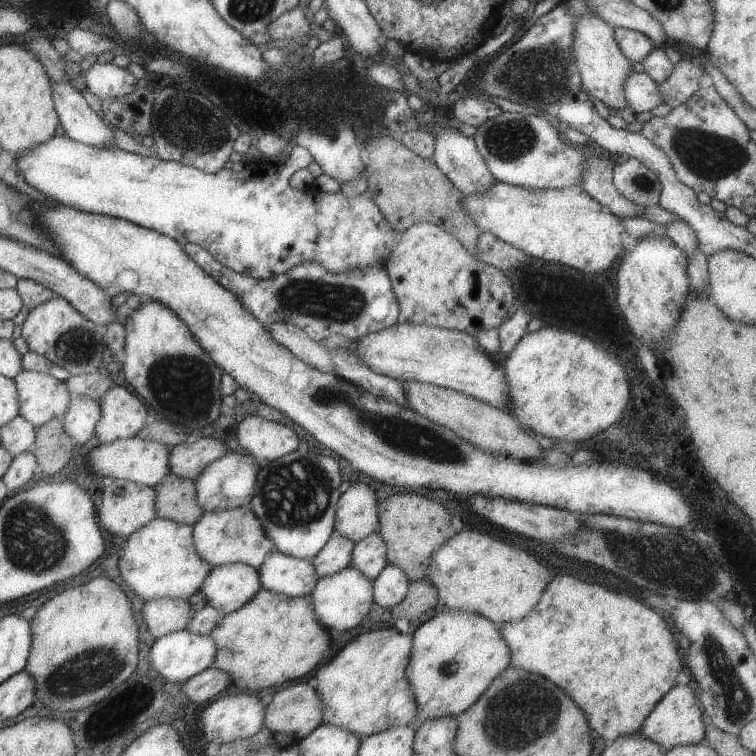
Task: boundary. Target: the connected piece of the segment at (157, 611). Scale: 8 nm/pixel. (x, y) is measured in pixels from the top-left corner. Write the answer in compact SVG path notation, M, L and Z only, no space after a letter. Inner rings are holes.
M168 597L147 601L142 607L143 620L156 639L168 633L183 631L194 613L187 600Z

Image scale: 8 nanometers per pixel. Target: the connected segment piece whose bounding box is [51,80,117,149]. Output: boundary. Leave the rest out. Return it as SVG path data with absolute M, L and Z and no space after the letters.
M54 83L55 109L65 133L74 140L101 149L114 149L116 137L111 126L98 116L84 95L68 83Z

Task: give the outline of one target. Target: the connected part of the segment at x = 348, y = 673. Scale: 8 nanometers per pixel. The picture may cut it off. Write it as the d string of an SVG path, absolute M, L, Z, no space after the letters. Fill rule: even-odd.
M395 628L388 629L377 629L372 630L371 632L366 632L359 636L356 636L354 640L350 640L330 662L326 662L326 664L322 664L320 668L316 671L313 683L314 687L319 694L319 699L323 703L323 715L322 715L322 723L332 726L337 726L343 728L344 730L350 731L351 733L356 734L360 738L369 737L382 731L388 730L392 727L397 727L400 725L409 725L417 715L417 704L414 698L413 690L411 689L410 683L408 682L406 676L406 667L408 666L408 661L410 658L410 653L412 652L413 638L410 634L403 635L398 633Z

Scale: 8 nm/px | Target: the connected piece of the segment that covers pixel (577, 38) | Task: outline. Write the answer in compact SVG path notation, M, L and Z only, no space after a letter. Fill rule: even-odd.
M596 15L579 18L573 31L573 53L583 87L592 99L603 102L618 113L629 107L625 82L635 71L632 69L632 61L616 42L613 26Z

